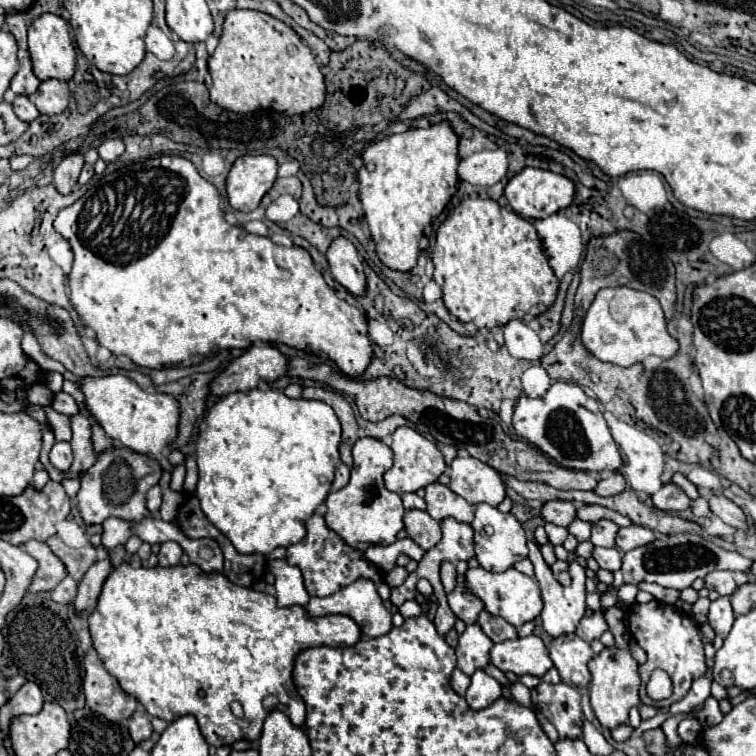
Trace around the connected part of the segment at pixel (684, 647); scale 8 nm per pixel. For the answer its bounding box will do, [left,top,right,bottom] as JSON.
[628,600,706,708]

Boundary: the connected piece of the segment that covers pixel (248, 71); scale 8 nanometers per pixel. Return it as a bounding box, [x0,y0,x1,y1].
[208,10,326,116]

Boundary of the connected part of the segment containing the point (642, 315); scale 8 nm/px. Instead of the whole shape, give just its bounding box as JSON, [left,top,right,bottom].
[582,286,678,368]

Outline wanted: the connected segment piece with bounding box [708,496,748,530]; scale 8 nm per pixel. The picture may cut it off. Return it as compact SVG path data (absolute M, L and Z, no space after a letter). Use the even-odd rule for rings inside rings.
M712 496L708 502L710 502L712 514L722 518L722 522L726 522L736 530L748 530L748 522L742 508L736 506L732 500L728 500L726 496Z

